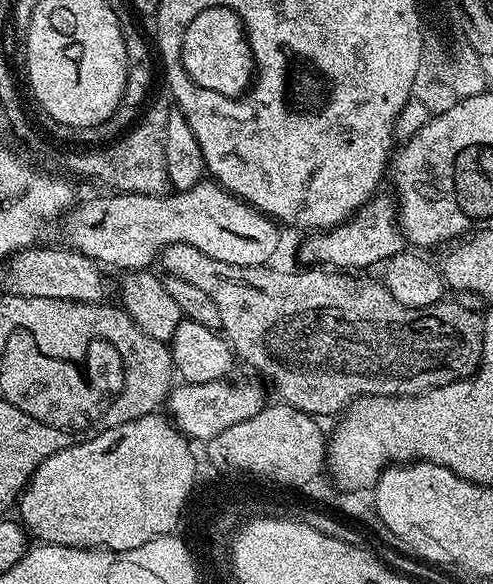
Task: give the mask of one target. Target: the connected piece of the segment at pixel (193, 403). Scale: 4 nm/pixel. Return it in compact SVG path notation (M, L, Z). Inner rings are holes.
M227 379L201 384L181 383L173 387L167 401L166 410L172 424L188 438L189 441L207 442L229 426L238 426L246 418L254 418L266 406L263 383L260 384L228 384Z

